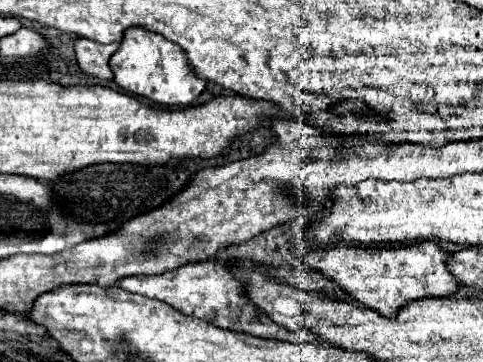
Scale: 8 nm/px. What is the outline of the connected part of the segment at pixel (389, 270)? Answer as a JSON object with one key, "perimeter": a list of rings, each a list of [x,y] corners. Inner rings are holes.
{"perimeter":[[[432,240],[426,242],[418,242],[412,246],[402,246],[402,248],[360,248],[360,246],[336,246],[336,248],[312,248],[306,254],[306,264],[320,272],[324,278],[328,278],[330,282],[338,284],[340,290],[350,298],[356,300],[376,312],[380,312],[382,316],[394,316],[398,312],[398,308],[410,300],[418,300],[418,298],[430,298],[430,296],[450,296],[452,292],[456,292],[458,280],[448,272],[446,268],[446,258],[448,252],[438,246]]]}

